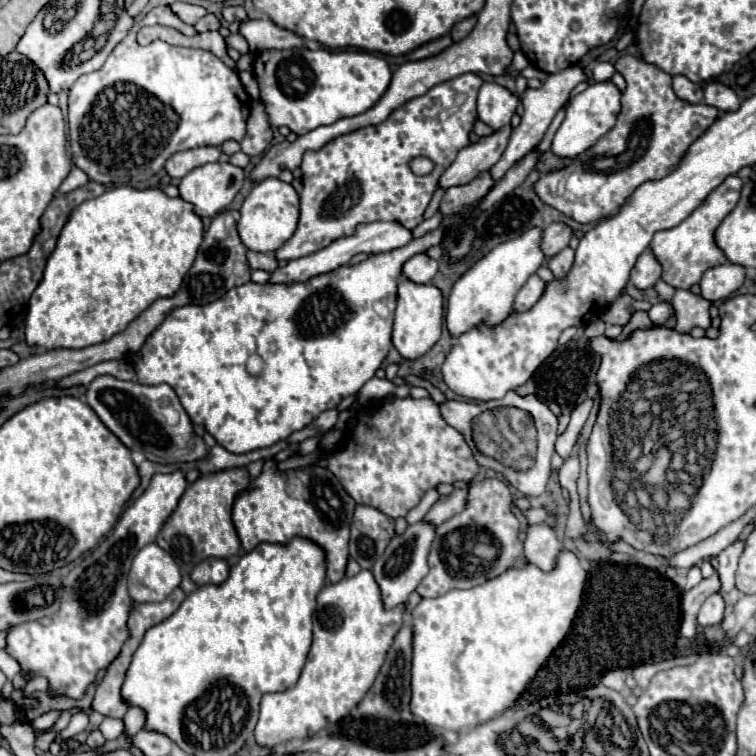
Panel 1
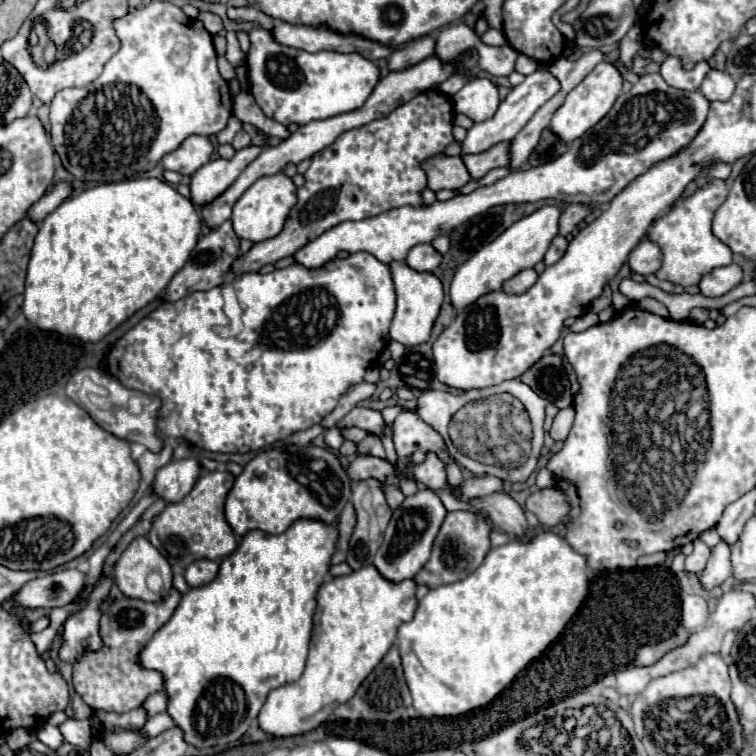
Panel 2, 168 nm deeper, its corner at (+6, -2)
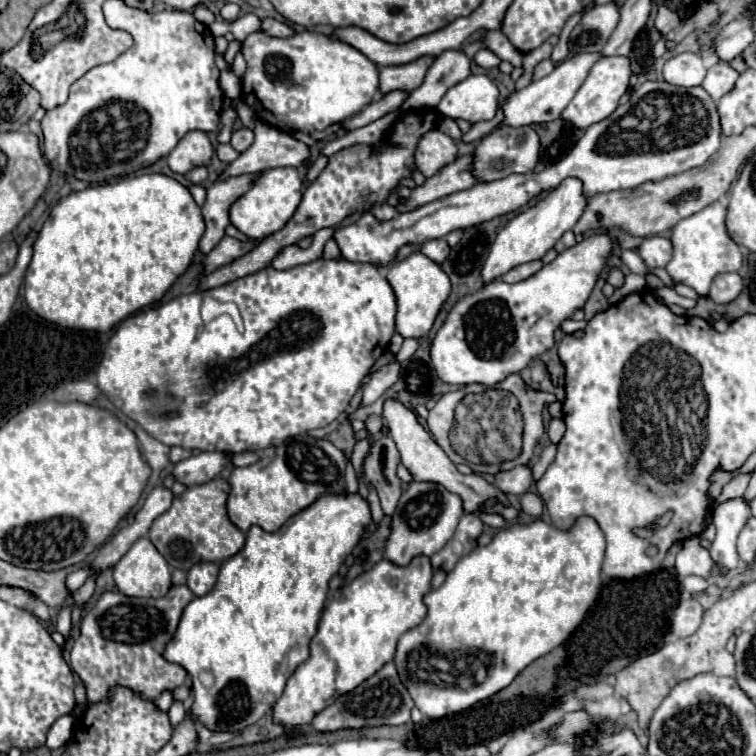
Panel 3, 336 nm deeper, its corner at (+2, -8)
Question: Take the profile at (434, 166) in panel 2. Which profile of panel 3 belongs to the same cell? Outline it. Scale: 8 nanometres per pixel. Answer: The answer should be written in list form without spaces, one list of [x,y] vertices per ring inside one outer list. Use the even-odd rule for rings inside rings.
[[[434,129],[426,133],[418,143],[416,167],[424,177],[430,177],[436,175],[442,167],[454,163],[456,157],[458,157],[456,143],[442,131]]]

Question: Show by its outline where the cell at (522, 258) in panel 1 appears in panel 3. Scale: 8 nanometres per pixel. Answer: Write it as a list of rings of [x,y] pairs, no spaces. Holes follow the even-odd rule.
[[[564,179],[560,183],[558,189],[550,191],[542,201],[538,201],[534,207],[526,209],[524,213],[516,215],[496,237],[496,241],[492,243],[490,255],[482,267],[482,281],[492,283],[494,279],[502,277],[506,271],[534,261],[534,259],[542,259],[552,247],[554,243],[566,233],[570,231],[576,221],[580,219],[582,211],[586,207],[586,197],[582,195],[582,183],[578,179]]]

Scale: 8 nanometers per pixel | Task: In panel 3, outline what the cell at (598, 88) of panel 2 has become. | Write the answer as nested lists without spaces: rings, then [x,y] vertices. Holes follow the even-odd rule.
[[[604,57],[600,59],[588,73],[586,81],[582,83],[582,87],[576,91],[574,99],[568,103],[568,107],[562,113],[562,119],[566,119],[568,123],[572,123],[578,129],[588,129],[594,123],[600,123],[602,119],[610,117],[618,103],[620,97],[624,95],[626,87],[628,87],[628,79],[630,79],[630,61],[628,57]]]

